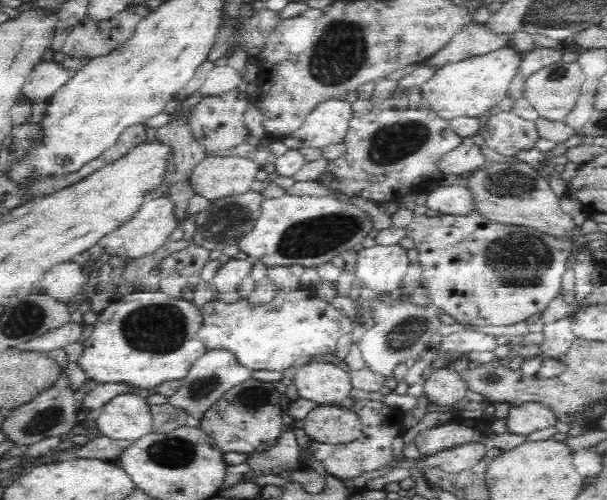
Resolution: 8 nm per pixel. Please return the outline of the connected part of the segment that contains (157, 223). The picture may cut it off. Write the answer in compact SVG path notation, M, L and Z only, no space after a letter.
M168 197L145 199L127 221L121 221L121 225L117 225L113 231L105 233L98 241L98 245L107 255L125 258L126 261L148 256L161 248L163 243L168 240L169 235L177 229L179 220L175 222L171 211L173 211L173 204Z

